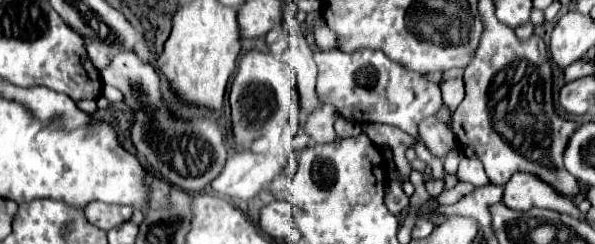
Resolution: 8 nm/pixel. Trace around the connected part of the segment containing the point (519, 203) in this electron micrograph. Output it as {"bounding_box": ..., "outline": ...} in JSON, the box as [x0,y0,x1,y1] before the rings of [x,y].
{"bounding_box":[504,174,578,216],"outline":[[[514,174],[504,186],[504,204],[522,212],[530,208],[548,208],[560,214],[578,216],[578,208],[572,200],[556,194],[556,190],[546,182],[540,182],[536,174]]]}

